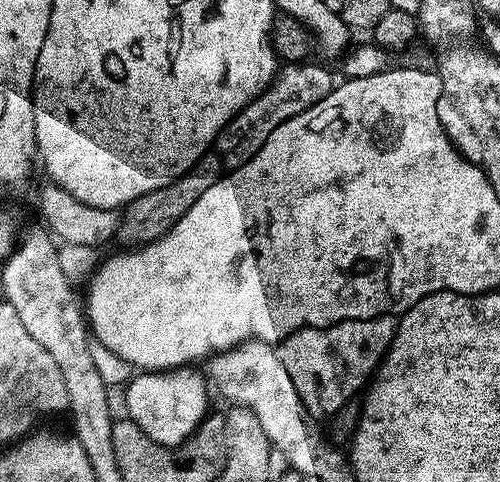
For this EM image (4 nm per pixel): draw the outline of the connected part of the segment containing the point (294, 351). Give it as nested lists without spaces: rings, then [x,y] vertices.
[[[389,314],[378,318],[357,318],[351,322],[338,322],[335,326],[311,326],[283,338],[280,353],[300,400],[311,415],[333,416],[355,397],[366,372],[377,369],[390,349],[398,323]]]

